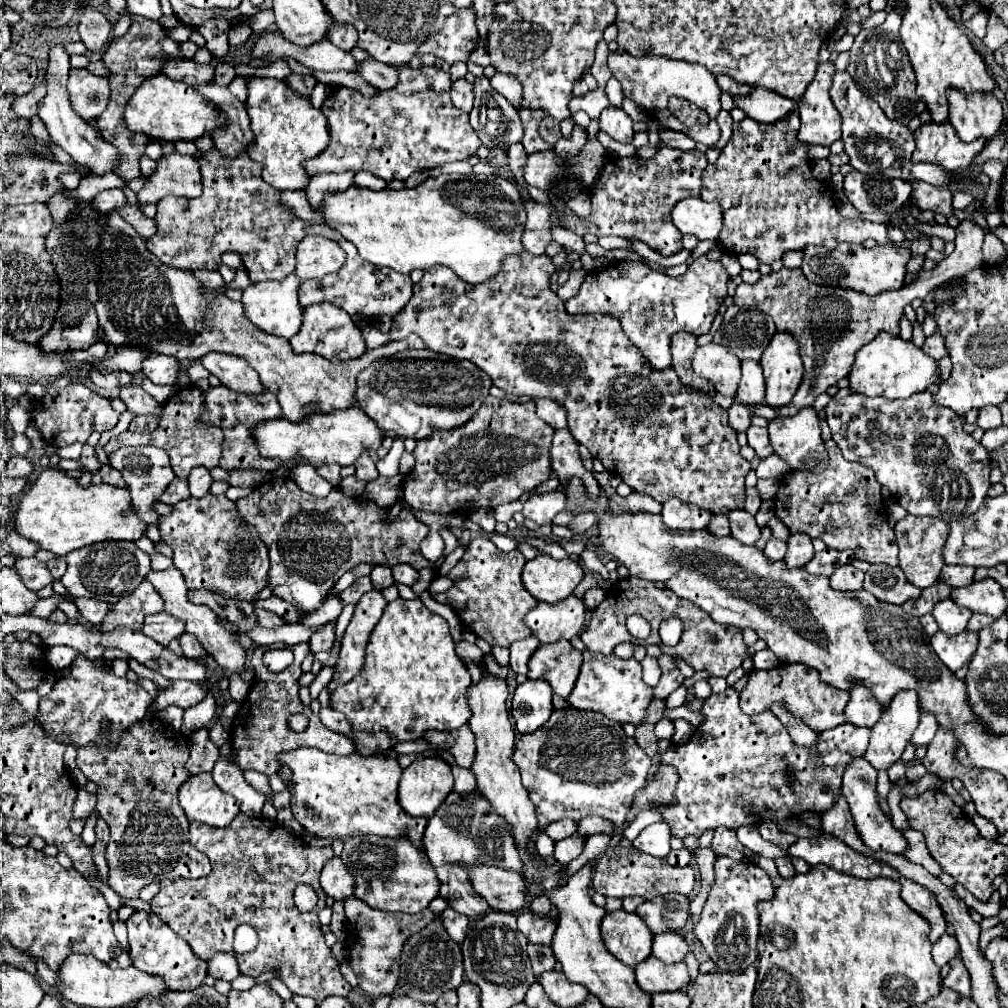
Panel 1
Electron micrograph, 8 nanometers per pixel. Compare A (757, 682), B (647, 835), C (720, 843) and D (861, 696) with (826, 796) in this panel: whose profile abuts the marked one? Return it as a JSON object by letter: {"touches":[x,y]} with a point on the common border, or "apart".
{"A":{"touches":[745,712]},"B":{"touches":[669,827]},"C":{"touches":[725,827]},"D":{"touches":[857,726]}}

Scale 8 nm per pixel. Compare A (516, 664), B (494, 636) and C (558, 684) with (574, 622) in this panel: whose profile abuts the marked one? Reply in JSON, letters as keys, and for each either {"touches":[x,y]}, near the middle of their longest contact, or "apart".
{"A":{"touches":[536,638]},"B":{"touches":[524,617]},"C":{"touches":[554,642]}}

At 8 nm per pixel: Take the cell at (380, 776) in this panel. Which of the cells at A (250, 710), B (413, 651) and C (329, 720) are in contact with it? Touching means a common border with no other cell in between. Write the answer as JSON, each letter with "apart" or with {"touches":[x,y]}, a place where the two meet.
{"A":{"touches":[313,747]},"B":{"touches":[367,756]},"C":"apart"}

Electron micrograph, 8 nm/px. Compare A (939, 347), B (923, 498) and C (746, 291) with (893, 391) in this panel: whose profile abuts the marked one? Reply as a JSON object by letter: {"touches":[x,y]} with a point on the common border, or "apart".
{"A":{"touches":[928,355]},"B":{"touches":[891,399]},"C":{"touches":[869,342]}}

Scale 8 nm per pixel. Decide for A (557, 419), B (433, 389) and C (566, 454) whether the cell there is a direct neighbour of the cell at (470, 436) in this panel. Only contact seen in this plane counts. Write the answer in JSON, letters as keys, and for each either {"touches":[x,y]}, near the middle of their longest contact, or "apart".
{"A":{"touches":[540,417]},"B":{"touches":[454,428]},"C":{"touches":[549,453]}}

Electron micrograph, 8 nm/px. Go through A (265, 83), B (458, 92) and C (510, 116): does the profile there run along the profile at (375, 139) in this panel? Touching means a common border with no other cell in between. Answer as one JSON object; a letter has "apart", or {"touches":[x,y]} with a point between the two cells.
{"A":{"touches":[324,149]},"B":{"touches":[453,104]},"C":{"touches":[474,129]}}

